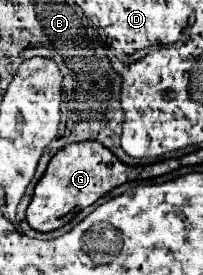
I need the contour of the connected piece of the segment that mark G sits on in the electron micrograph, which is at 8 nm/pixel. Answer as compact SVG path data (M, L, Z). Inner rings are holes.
M95 140L69 144L51 158L43 178L35 186L33 200L27 208L27 222L31 224L31 228L35 228L39 232L57 230L57 228L65 226L67 222L71 222L73 214L91 206L101 196L105 196L113 188L121 186L123 182L135 180L135 178L155 178L155 176L161 176L175 168L179 168L177 160L165 160L165 162L157 162L157 164L149 164L149 166L127 166L127 164L119 162L111 150L103 148L103 144L99 144Z

